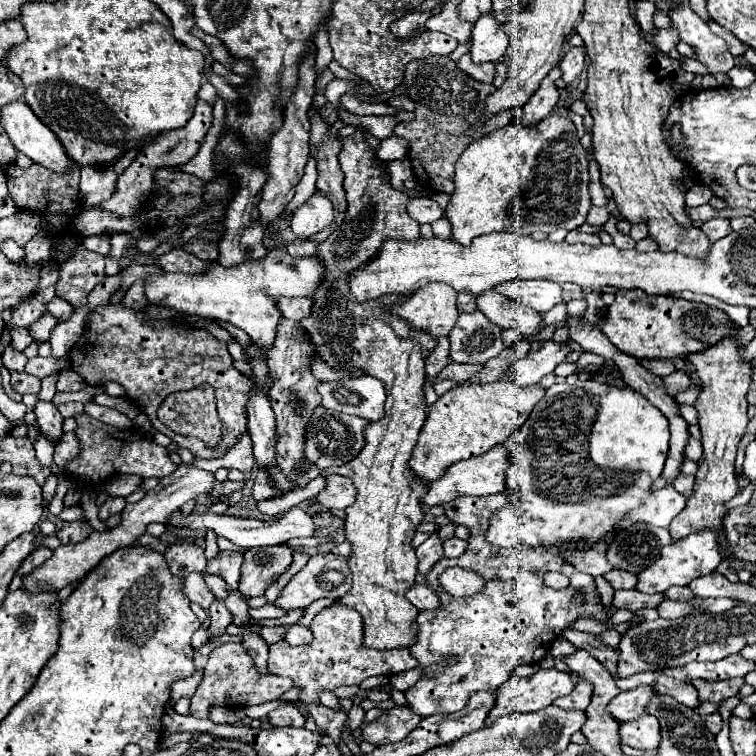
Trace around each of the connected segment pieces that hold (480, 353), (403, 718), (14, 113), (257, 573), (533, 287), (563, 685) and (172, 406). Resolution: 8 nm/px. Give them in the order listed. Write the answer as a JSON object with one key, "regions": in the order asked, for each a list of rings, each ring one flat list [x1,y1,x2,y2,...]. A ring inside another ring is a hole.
{"regions":[[[460,313,456,325,448,333,450,361,454,363,486,363,502,349,502,331,492,325,484,313]],[[394,707,390,711,384,711,374,723,366,723,362,727,362,737,376,747,398,743,410,735,420,719,422,717,416,715,410,707]],[[12,101,8,105,2,107,2,125,10,137,10,141,14,143,14,147,24,153,26,157,30,157,34,163,54,169,54,173,66,173,68,169,72,169,72,165,76,165,66,153,64,153,64,145,60,145,60,139,46,129,46,125,32,113,32,109,24,103,24,101]],[[286,545,278,547,256,547,244,553,240,593,246,597,264,595,264,591,290,567,292,549]],[[506,281,504,285,496,285,494,291,512,301,524,303,538,313,546,313,562,301,562,289,552,281]],[[540,669,532,677,510,677,496,689,494,707,486,717,486,725,492,725,500,715,508,713,532,713,548,707,554,699,572,693,574,683,570,675,558,669]],[[210,385,168,395,158,409,158,419,176,433,190,431,192,437,202,439,210,448,217,447,221,441,222,421]]]}

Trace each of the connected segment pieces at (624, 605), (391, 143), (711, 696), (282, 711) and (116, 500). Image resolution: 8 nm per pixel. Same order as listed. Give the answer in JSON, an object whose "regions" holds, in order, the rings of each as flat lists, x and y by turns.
{"regions":[[[614,591,612,597,612,607,614,609,628,609,628,611,640,611,644,607,658,607,664,601,662,593,656,595,646,595,646,593,638,593,638,591]],[[392,135,382,140,376,155,383,161,404,159,407,156,409,142,403,137]],[[728,679,728,681,692,681,692,685,698,689,702,701,720,703,724,699,736,697,740,693,740,687,744,685,744,679]],[[282,705,268,717,274,727,304,727,304,715,294,705]],[[108,497,100,507,100,521,106,521,112,513,120,513,126,507,124,497]]]}

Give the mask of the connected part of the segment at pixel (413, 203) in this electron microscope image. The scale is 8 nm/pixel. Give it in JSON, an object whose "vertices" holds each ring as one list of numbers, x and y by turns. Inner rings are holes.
{"vertices":[[414,197,408,201,408,215,422,225,422,223,434,223,444,215,444,211,430,197]]}

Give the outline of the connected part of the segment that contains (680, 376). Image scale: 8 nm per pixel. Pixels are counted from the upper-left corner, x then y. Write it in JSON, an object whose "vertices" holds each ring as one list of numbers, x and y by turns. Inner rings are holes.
{"vertices":[[674,371,668,377,662,377,662,381,664,381,664,387,666,387,666,393,672,395,672,397,678,395,680,391,686,391,688,385,690,385,690,377,682,371]]}

